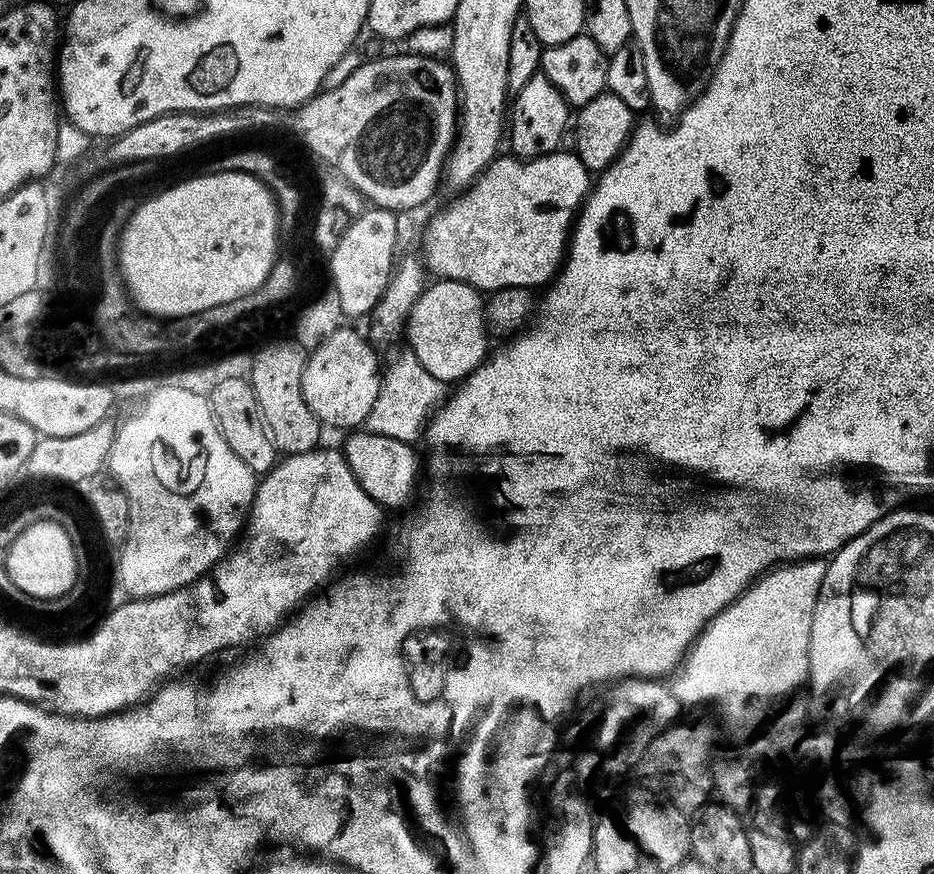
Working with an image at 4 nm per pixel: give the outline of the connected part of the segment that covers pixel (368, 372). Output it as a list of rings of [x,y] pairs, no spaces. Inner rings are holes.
[[[350,326],[337,327],[321,344],[311,349],[306,366],[300,379],[300,393],[306,402],[309,413],[317,421],[329,424],[332,428],[348,428],[356,430],[365,423],[370,414],[371,406],[378,399],[382,375],[382,362],[376,358],[372,344],[360,332],[355,332]]]

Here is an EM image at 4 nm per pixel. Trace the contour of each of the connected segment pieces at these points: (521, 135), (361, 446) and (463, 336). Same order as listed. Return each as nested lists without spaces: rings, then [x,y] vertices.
[[[542,74],[523,81],[520,97],[510,104],[510,119],[506,124],[506,144],[511,155],[522,160],[533,160],[535,156],[547,156],[561,147],[560,139],[570,128],[570,105],[564,101],[558,89]]]
[[[356,430],[349,436],[352,437],[342,445],[342,451],[354,478],[358,478],[358,486],[385,510],[402,507],[411,498],[420,472],[422,476],[422,460],[416,457],[415,447],[398,438],[383,437],[367,430]]]
[[[437,279],[432,283],[414,302],[410,317],[410,349],[434,378],[456,382],[467,376],[489,351],[490,333],[488,323],[484,321],[486,300],[477,289],[457,280]]]

